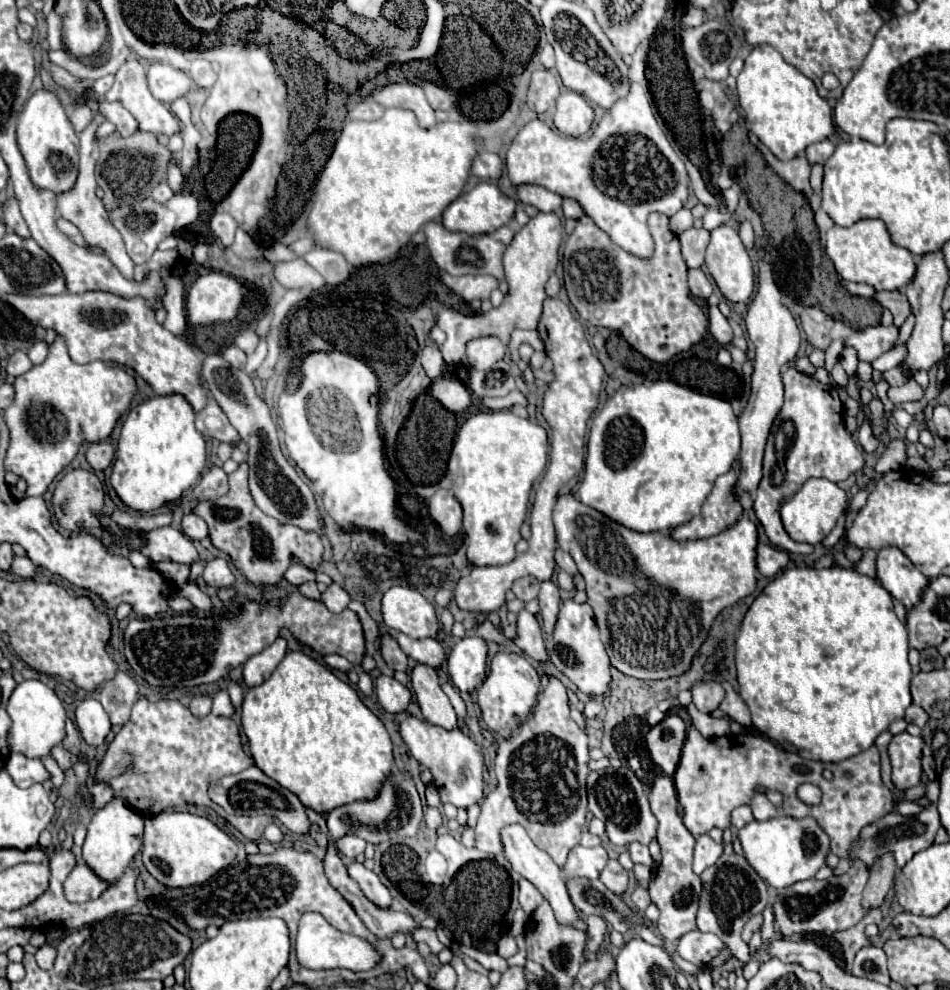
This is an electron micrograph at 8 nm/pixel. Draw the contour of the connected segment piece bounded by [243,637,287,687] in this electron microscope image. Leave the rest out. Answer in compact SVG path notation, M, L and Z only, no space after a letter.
M277 637L269 647L265 647L261 653L253 655L245 665L243 665L243 681L253 687L263 683L279 665L279 661L287 653L287 641L283 637Z

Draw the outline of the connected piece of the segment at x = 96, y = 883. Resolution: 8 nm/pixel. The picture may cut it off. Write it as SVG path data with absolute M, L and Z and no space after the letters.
M79 861L79 865L71 871L71 875L65 881L65 897L69 903L85 903L91 899L97 899L111 883L105 879L99 879L87 863Z

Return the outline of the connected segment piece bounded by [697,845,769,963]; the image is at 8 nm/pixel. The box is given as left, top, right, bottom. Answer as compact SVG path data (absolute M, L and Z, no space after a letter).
M725 845L725 853L721 859L703 871L701 875L703 889L701 899L699 899L699 913L697 913L697 929L699 931L711 931L723 939L723 943L731 949L731 953L747 963L749 961L749 947L741 939L741 929L745 921L761 913L765 905L769 905L767 899L767 883L757 875L757 871L747 863L743 855L737 855L731 845Z

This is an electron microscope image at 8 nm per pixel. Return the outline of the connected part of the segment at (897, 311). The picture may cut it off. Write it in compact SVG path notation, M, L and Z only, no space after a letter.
M879 291L875 297L885 309L889 309L895 317L895 325L901 327L905 319L911 315L911 305L901 291Z

